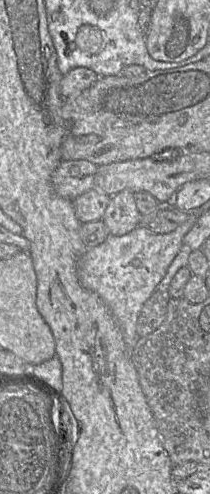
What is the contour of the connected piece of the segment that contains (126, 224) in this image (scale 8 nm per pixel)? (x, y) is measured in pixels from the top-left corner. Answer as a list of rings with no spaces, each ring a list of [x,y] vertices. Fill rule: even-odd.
[[[125,189],[111,197],[102,220],[110,235],[122,236],[140,225],[141,216],[136,206],[135,193]]]

